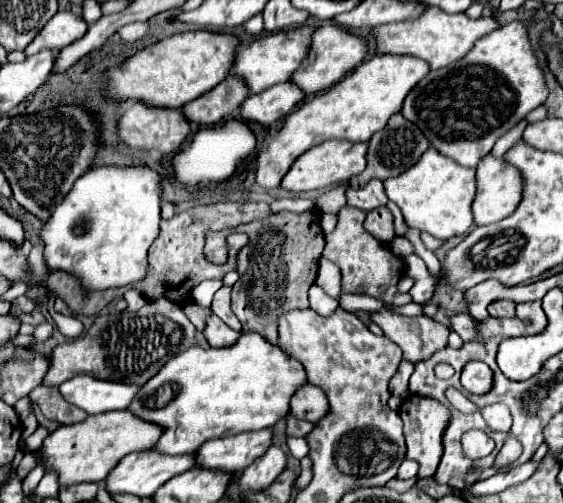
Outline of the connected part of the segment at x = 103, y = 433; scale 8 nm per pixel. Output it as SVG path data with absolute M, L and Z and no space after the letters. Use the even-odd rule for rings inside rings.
M108 411L100 415L88 415L82 423L74 425L60 425L54 433L50 433L42 445L44 465L46 469L56 469L60 479L60 485L76 485L84 481L100 483L112 467L134 451L146 451L154 447L154 443L160 439L164 429L160 425L144 421L128 411Z

